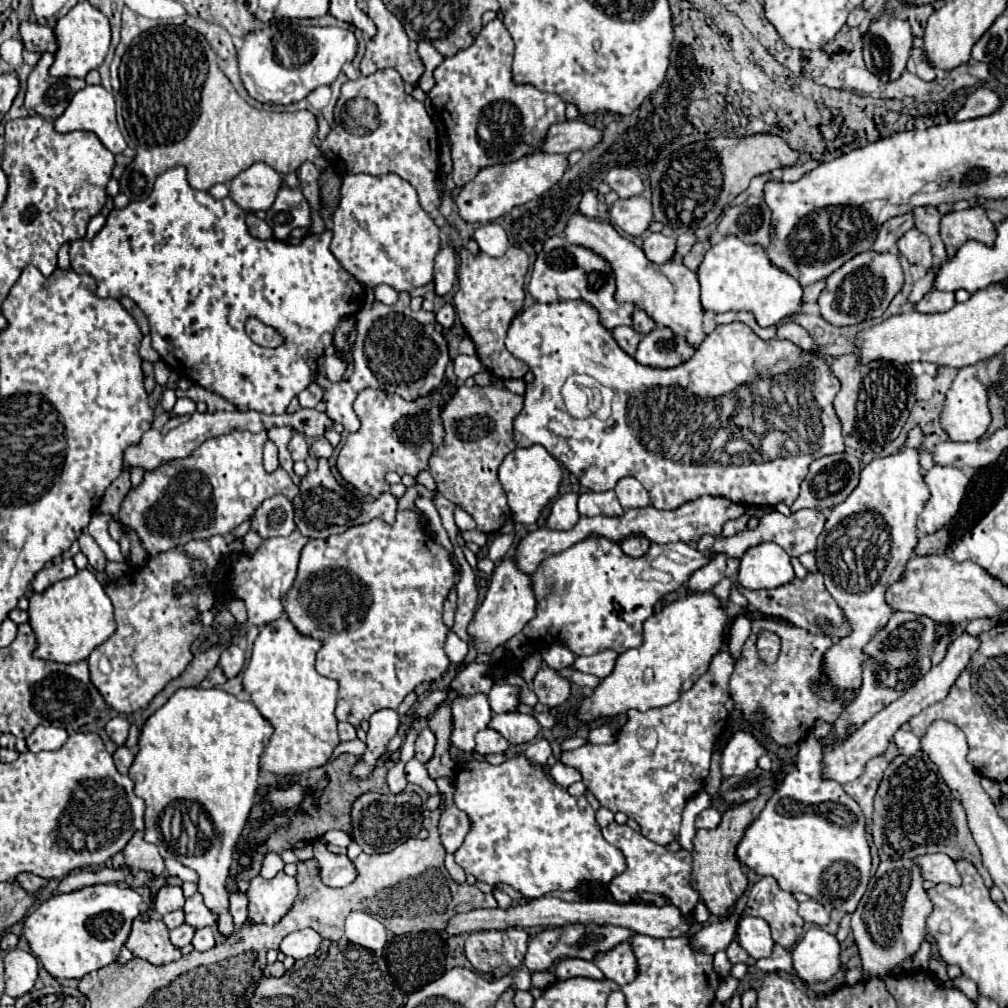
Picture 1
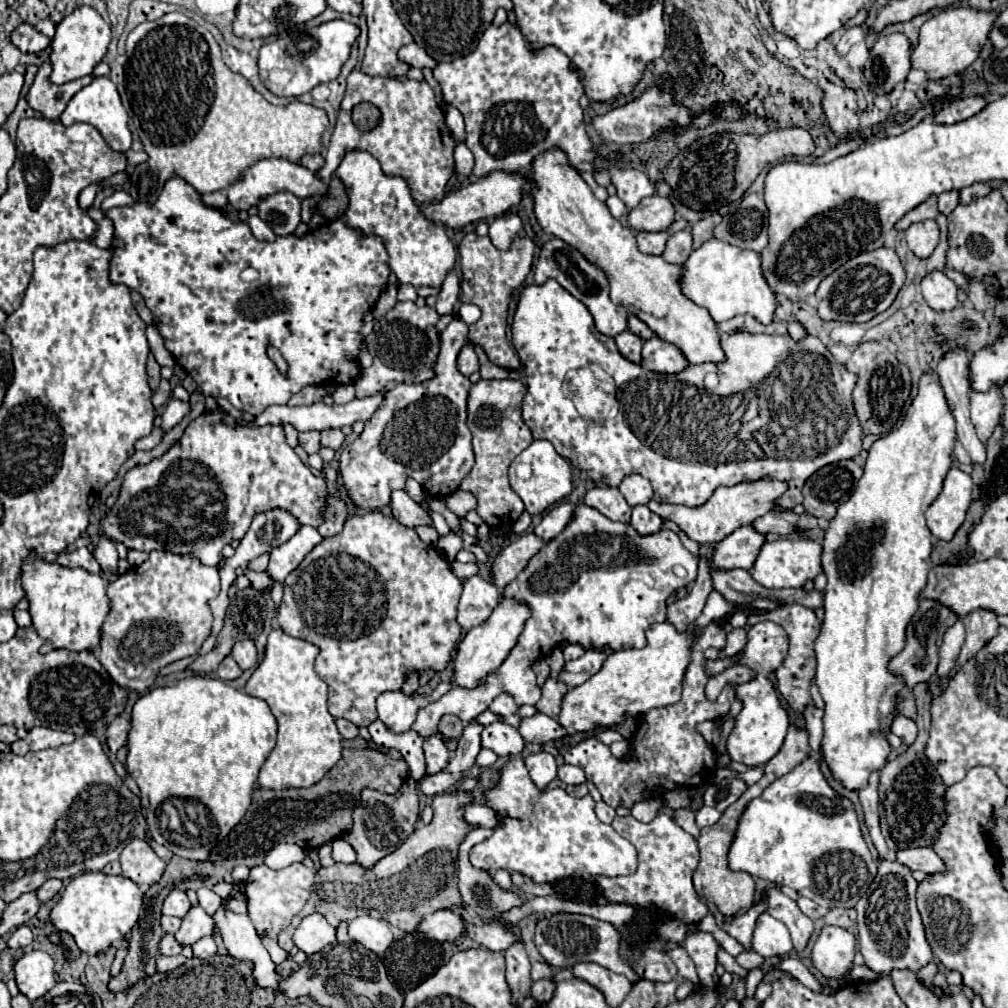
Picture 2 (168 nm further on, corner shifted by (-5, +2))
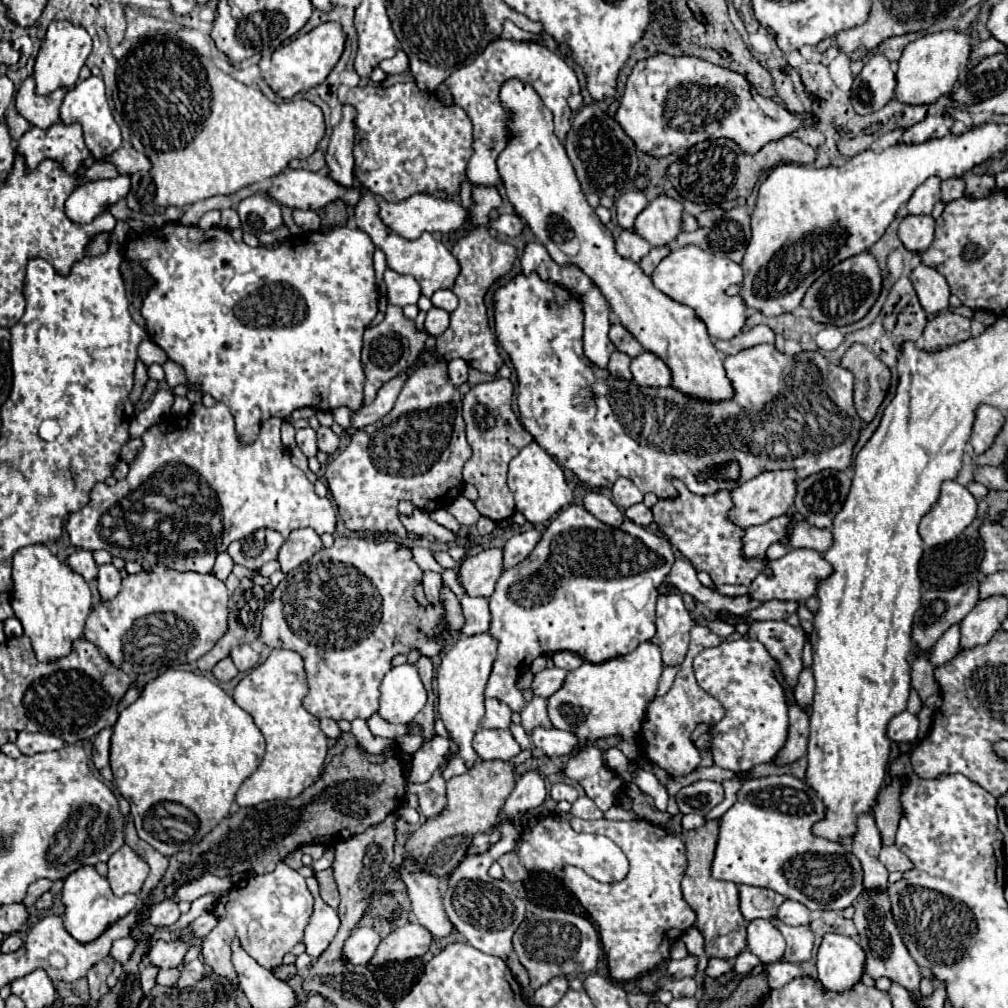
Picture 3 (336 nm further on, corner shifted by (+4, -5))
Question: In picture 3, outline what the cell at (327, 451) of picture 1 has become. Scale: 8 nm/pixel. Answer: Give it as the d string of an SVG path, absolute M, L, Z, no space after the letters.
M319 427L317 429L317 439L319 439L319 449L325 453L335 453L339 447L339 437L329 429L329 427Z

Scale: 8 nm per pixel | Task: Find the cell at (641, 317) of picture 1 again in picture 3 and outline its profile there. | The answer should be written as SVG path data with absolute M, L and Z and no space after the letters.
M613 323L611 329L609 329L609 339L611 343L615 345L617 351L629 355L629 357L637 357L643 353L643 347L641 343L621 325L621 323Z

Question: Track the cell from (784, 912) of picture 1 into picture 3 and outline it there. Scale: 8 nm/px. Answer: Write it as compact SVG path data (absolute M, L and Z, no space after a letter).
M771 919L771 923L775 927L779 927L779 931L783 933L783 937L787 941L787 949L785 949L785 955L783 955L785 961L803 963L803 961L811 959L811 949L813 949L815 937L813 937L813 933L807 925L789 927L785 923L779 923L779 919Z

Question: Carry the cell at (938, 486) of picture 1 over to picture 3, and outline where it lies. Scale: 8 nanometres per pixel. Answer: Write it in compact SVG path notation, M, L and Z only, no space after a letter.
M945 481L939 501L919 523L919 535L929 547L949 543L975 519L975 513L975 497L967 487Z

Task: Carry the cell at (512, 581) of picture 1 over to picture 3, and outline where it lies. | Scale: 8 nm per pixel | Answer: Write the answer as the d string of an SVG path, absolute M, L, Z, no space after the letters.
M481 633L473 637L463 635L453 645L453 649L443 657L443 663L437 669L439 717L443 719L449 737L457 743L457 755L465 761L469 769L479 761L479 755L473 749L471 741L475 733L481 729L481 719L485 715L483 691L485 691L485 683L491 673L493 661L495 661L495 639L491 639L489 633Z

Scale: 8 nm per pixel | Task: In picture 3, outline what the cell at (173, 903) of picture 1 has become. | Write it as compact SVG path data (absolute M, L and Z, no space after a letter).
M161 901L159 905L153 907L151 915L149 915L149 921L155 925L155 927L171 927L177 919L179 919L179 907L177 903L171 903L171 901Z

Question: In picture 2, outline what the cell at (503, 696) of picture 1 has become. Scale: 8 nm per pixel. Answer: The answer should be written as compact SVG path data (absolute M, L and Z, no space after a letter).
M500 694L500 696L496 696L494 702L490 704L490 710L492 710L494 714L500 714L500 716L512 716L512 714L518 710L518 706L516 706L516 702L514 702L512 696Z

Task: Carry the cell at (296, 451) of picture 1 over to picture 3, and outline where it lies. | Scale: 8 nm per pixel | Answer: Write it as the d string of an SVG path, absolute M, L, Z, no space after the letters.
M305 427L305 429L297 429L297 447L307 455L307 457L313 457L317 455L317 437L315 437L315 431L311 427Z

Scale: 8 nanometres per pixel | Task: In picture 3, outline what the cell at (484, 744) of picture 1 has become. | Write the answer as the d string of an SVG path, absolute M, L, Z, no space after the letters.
M481 729L473 739L473 747L485 761L491 759L509 761L521 751L519 743L515 741L509 729Z

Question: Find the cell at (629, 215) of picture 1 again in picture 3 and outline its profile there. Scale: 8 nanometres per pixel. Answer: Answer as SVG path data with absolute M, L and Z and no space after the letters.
M659 195L635 221L635 233L649 241L651 247L669 245L681 233L681 215L681 201L669 195Z

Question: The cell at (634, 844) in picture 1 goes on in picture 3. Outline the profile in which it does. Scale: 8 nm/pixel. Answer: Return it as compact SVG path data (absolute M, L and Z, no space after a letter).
M569 817L569 823L579 833L601 833L609 837L629 859L629 873L617 883L599 883L587 877L581 869L563 867L563 883L585 907L599 927L599 939L607 953L607 967L611 979L627 983L641 973L655 969L659 963L671 959L671 945L695 923L695 911L681 895L681 879L687 869L685 843L667 833L663 827L643 819L633 821L585 821Z

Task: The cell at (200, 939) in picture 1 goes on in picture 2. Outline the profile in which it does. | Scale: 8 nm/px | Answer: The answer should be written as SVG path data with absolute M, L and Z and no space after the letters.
M204 936L200 938L194 946L194 956L196 958L208 958L208 956L214 956L216 954L216 942L214 942L214 936Z

